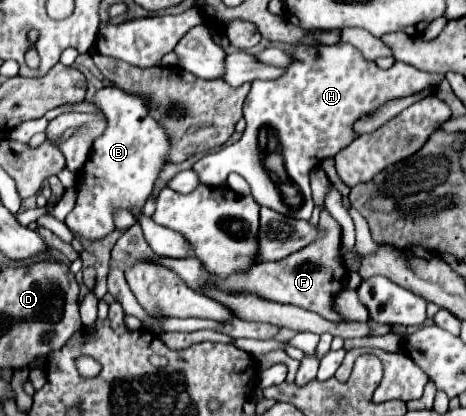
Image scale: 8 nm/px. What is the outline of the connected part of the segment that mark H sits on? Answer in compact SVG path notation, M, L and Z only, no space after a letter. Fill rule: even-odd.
M299 44L291 56L294 58L292 80L288 74L278 80L254 80L244 102L246 130L242 138L232 146L206 154L194 164L194 170L206 186L218 186L230 172L238 172L250 184L252 196L260 206L268 206L284 216L310 220L314 202L308 172L318 166L324 156L340 152L356 138L352 132L354 120L392 98L436 86L442 76L432 76L406 62L396 62L392 68L382 70L374 62L362 58L362 54L350 44ZM262 128L272 128L276 132L286 178L274 180L264 166L264 156L258 146Z

